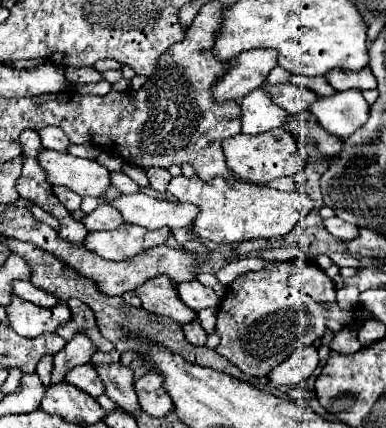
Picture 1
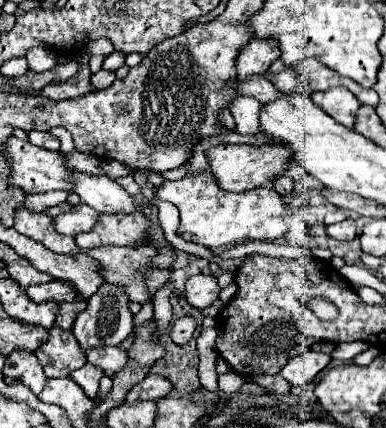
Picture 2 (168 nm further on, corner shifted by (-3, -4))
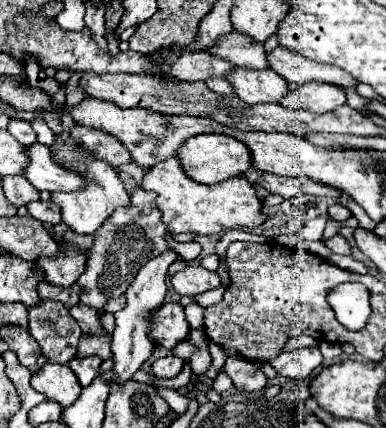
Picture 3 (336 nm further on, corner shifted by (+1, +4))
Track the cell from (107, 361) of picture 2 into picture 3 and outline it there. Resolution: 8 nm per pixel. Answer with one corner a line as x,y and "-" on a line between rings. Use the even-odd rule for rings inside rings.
72,306
70,308
70,314
76,318
78,326
82,328
84,334
88,336
106,336
102,324
100,324
100,318
96,316
96,310
88,308
88,306

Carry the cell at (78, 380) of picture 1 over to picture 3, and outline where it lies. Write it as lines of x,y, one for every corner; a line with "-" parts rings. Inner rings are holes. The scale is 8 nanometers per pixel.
86,356
86,358
74,358
72,362
68,362
70,370
76,374
76,378
80,380
82,386
88,386
96,376
98,376
98,368
100,368
102,360
98,356

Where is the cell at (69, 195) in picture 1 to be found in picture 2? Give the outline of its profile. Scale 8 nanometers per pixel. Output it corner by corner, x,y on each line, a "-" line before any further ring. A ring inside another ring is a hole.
44,192
44,194
26,194
26,200
24,200
24,206
30,210
30,212
44,212
46,208
50,206
58,206
62,202
66,202
68,198
68,192

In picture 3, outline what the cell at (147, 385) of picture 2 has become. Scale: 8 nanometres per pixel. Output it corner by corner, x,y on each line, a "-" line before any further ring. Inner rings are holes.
166,356
152,364
152,376
156,378
176,378
182,372
184,360
178,356

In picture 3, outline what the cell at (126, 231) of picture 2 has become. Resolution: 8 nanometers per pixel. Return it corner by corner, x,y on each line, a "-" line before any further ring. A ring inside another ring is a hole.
62,114
64,134
60,138
56,138
56,144
52,146
52,150
54,150
54,158
60,164
64,164
66,168
78,170
80,174
86,176
86,188
82,192
54,192
52,200
62,208
62,222
70,230
74,230
76,234
94,234
104,224
104,220
108,220
108,216
112,216
112,212
116,210
116,206
128,206
130,196
124,190
124,184
122,184
118,172
110,164
92,158
92,154
88,150
84,150
82,146
78,146
68,136
68,126
72,122
74,120
70,118
70,114

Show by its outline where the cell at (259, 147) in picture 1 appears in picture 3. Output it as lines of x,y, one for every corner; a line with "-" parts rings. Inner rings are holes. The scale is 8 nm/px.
200,134
192,136
178,152
178,160
184,166
184,172
200,184
220,184
228,178
242,176
252,166
252,152
246,144
240,144
236,138
224,134

